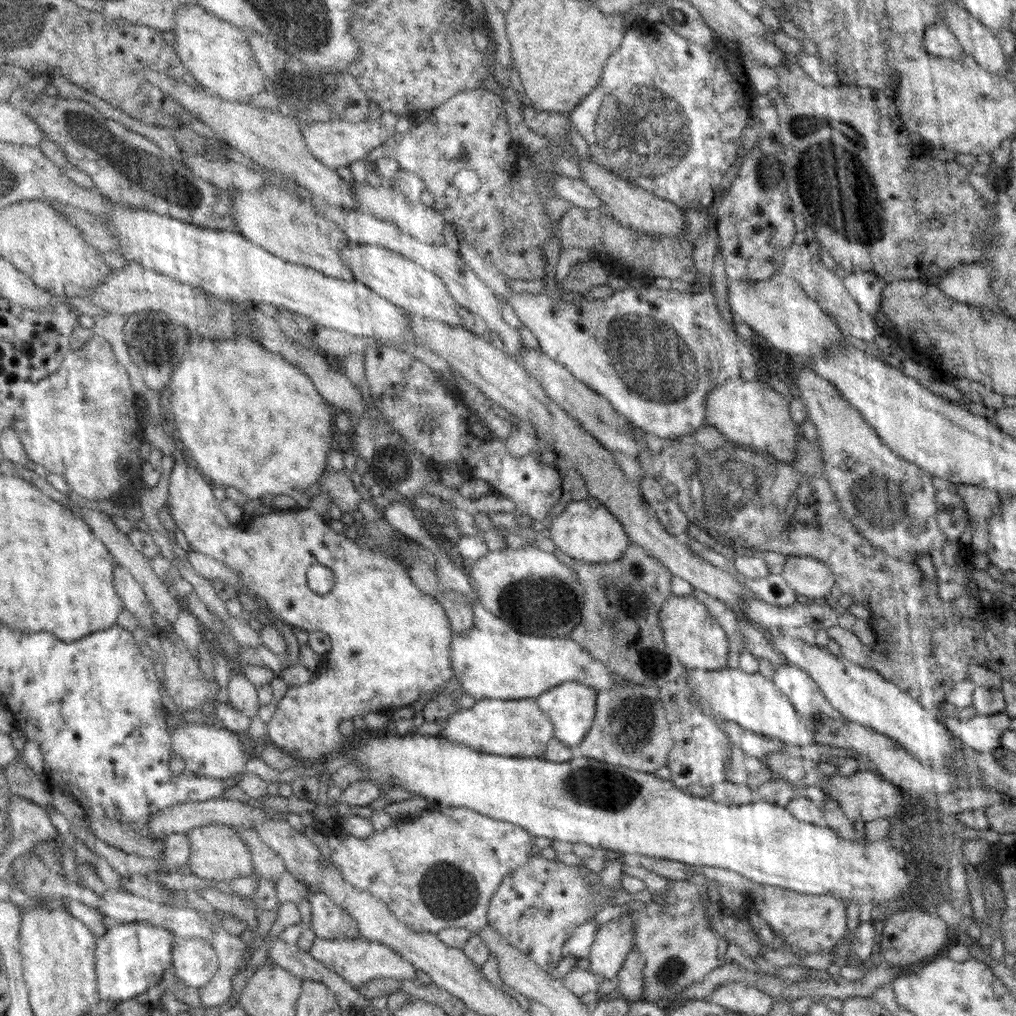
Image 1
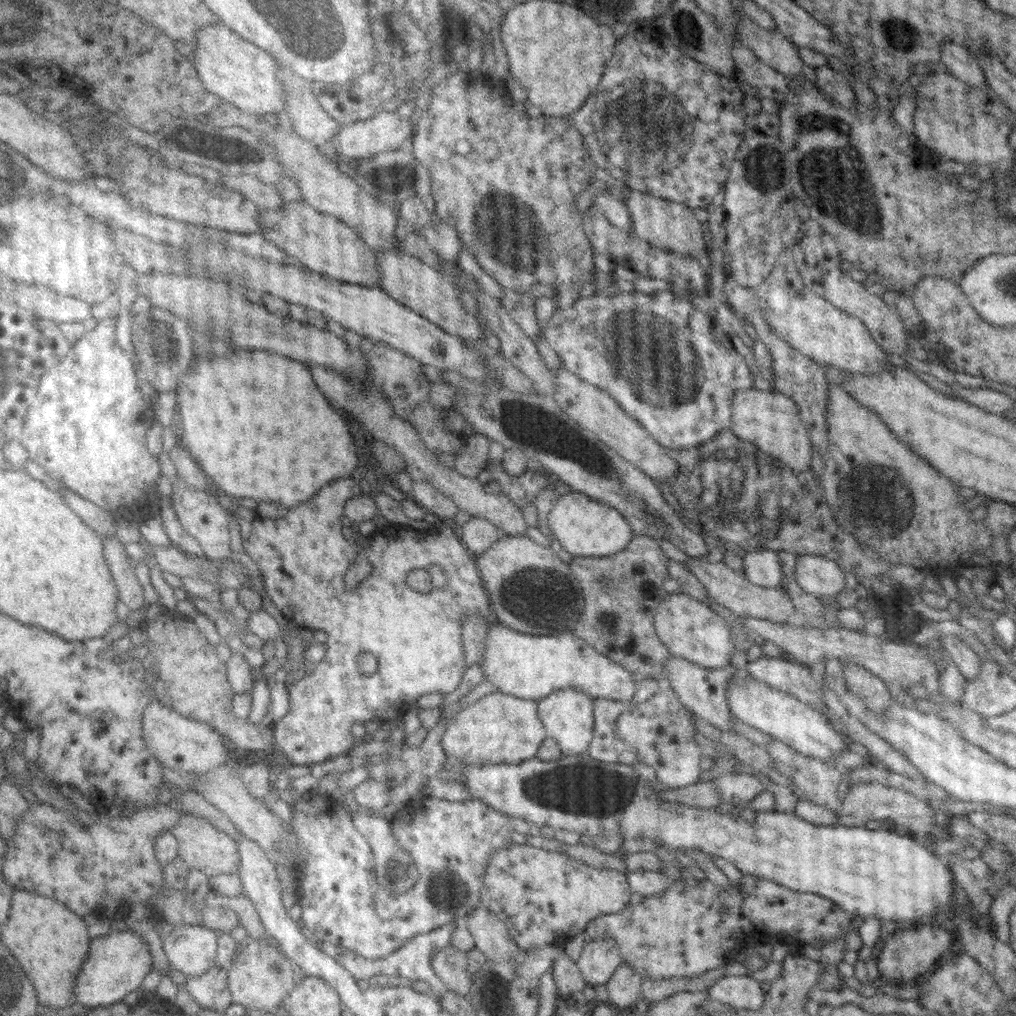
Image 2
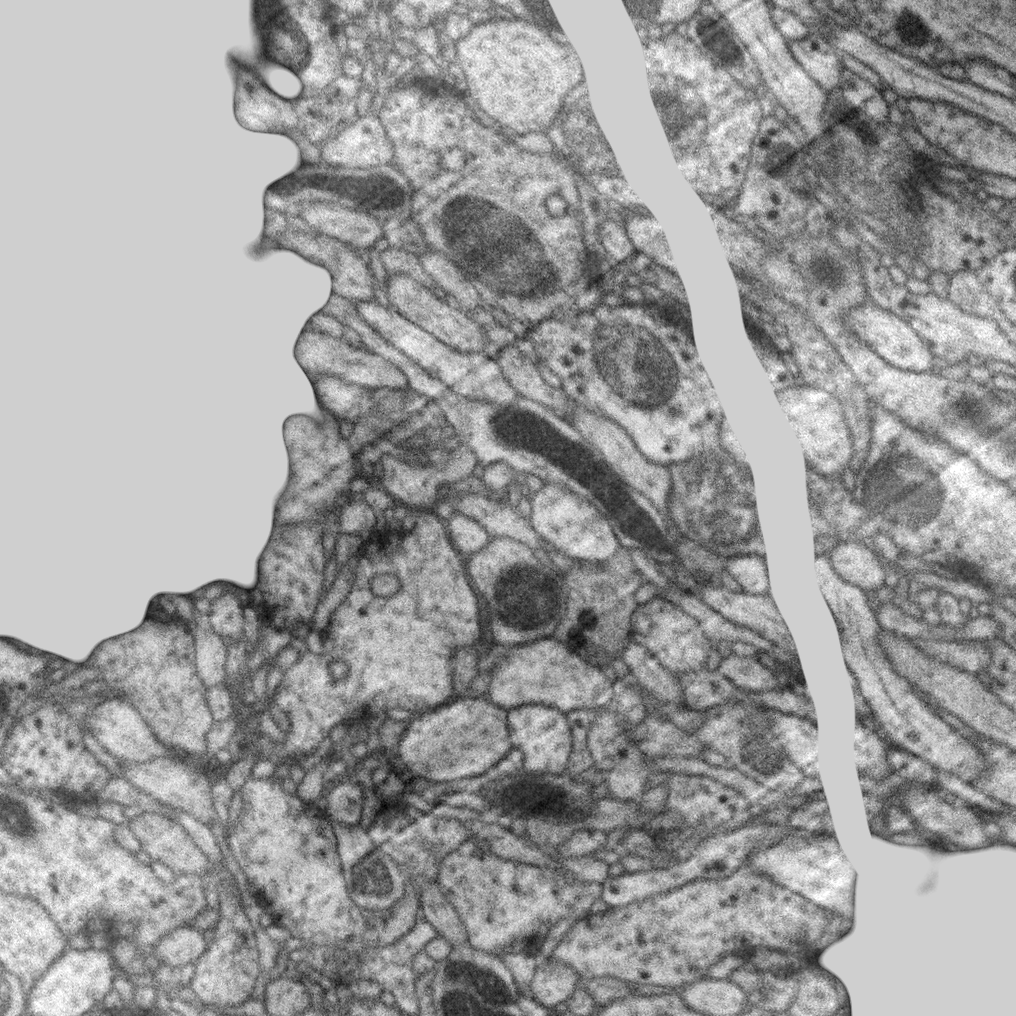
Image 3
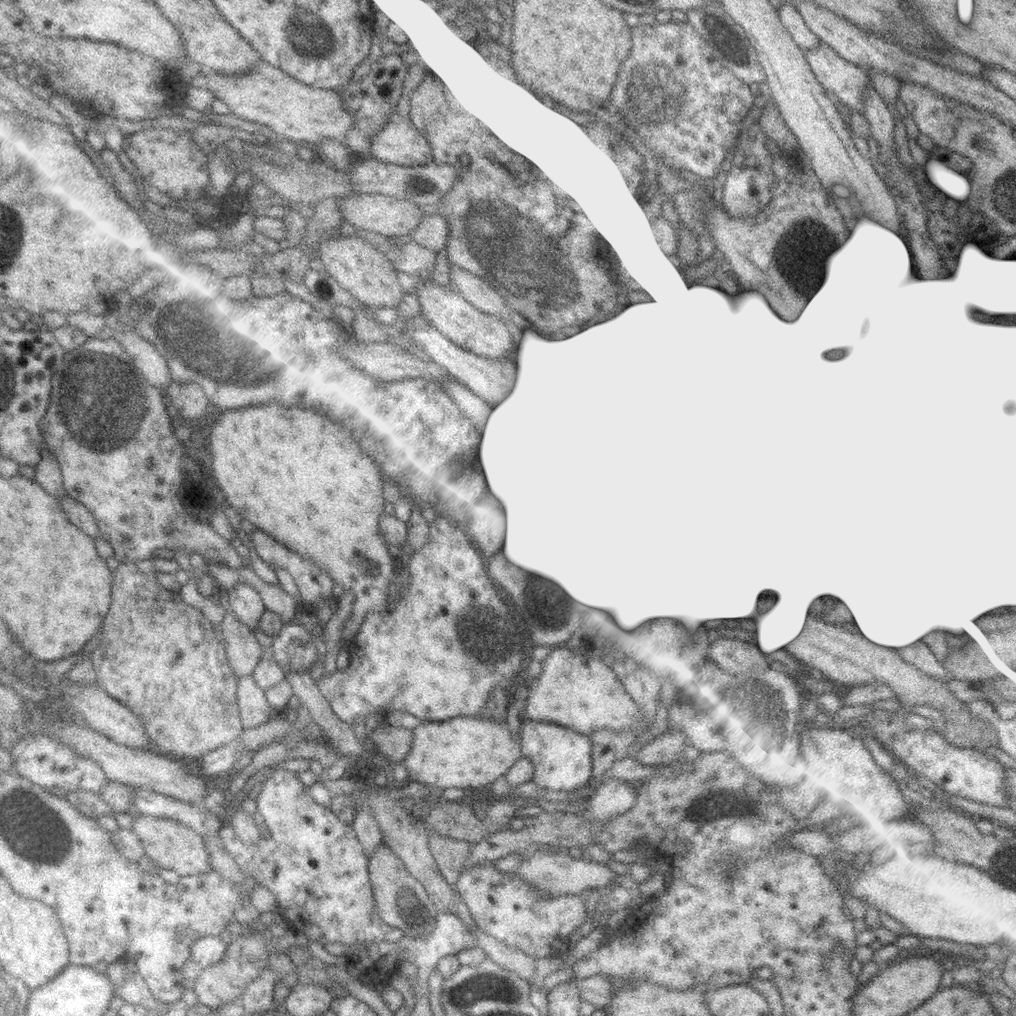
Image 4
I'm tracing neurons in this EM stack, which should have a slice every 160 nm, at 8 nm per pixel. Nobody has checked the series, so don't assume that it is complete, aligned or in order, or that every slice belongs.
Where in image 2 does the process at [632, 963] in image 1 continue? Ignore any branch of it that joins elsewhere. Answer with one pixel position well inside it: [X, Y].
[623, 990]

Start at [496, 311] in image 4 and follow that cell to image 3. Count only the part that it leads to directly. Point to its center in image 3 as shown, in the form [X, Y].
[449, 279]

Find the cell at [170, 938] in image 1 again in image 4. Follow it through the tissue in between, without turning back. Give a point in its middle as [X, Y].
[67, 1012]

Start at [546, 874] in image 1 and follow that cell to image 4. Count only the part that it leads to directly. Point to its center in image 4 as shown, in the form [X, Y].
[513, 911]

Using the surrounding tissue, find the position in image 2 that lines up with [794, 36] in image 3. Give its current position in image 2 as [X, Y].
[777, 42]

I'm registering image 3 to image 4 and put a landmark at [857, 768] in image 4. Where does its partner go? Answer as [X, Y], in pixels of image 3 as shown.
[883, 764]

